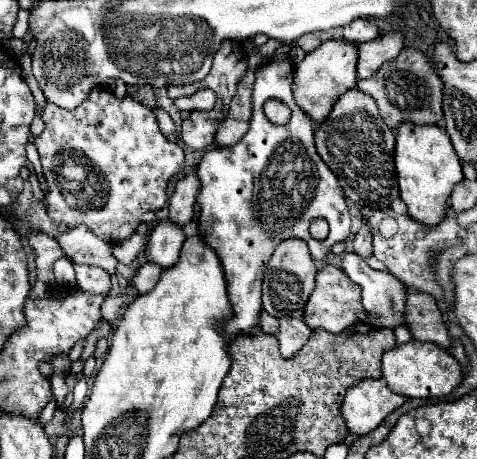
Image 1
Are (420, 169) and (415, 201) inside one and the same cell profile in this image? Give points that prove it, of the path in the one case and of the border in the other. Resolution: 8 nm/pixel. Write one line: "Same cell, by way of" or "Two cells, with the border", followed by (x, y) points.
Same cell, by way of (418, 198)

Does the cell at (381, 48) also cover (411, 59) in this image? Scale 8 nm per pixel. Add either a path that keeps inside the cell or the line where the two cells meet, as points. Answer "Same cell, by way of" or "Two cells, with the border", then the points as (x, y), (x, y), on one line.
Two cells, with the border (358, 80), (374, 76), (375, 72), (383, 64), (396, 58), (404, 47)

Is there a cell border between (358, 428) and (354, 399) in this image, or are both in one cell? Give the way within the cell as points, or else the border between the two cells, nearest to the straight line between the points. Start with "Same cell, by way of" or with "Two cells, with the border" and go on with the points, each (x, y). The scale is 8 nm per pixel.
Same cell, by way of (357, 414)

